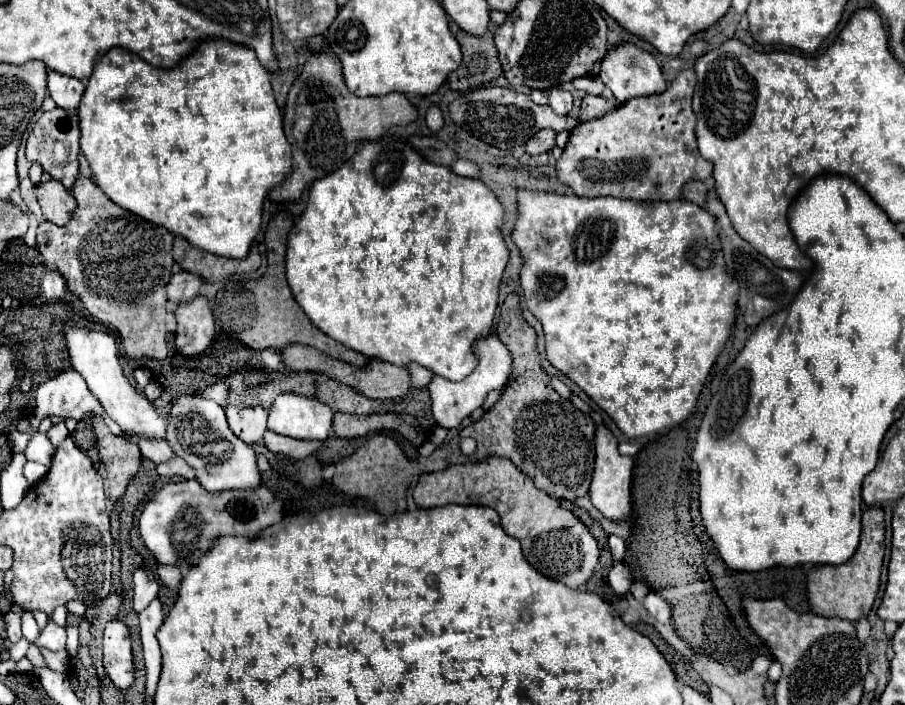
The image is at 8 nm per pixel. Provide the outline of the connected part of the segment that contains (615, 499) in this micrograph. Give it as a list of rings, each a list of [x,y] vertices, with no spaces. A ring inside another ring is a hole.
[[[604,424],[596,426],[594,450],[596,450],[594,474],[592,474],[592,484],[590,484],[590,492],[588,492],[592,504],[610,520],[630,518],[630,480],[632,480],[634,460],[630,456],[618,454],[618,442]]]

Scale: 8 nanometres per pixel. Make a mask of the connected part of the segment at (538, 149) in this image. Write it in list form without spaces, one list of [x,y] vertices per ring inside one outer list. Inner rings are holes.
[[[540,130],[526,142],[526,152],[530,156],[550,152],[556,146],[556,132],[554,130]]]

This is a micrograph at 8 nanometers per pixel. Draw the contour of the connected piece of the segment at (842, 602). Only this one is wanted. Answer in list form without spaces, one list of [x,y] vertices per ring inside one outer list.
[[[870,506],[862,514],[862,536],[856,554],[842,566],[820,566],[810,572],[808,580],[808,600],[812,612],[832,618],[846,618],[856,622],[860,616],[868,616],[878,588],[880,588],[880,570],[884,560],[884,512],[880,506]]]

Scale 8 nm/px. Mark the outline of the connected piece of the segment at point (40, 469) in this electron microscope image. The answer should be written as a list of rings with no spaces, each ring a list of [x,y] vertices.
[[[26,462],[26,466],[24,466],[24,476],[26,476],[26,480],[28,480],[28,484],[30,486],[36,486],[44,476],[46,476],[46,466],[42,466],[42,464],[36,464],[36,462]]]

